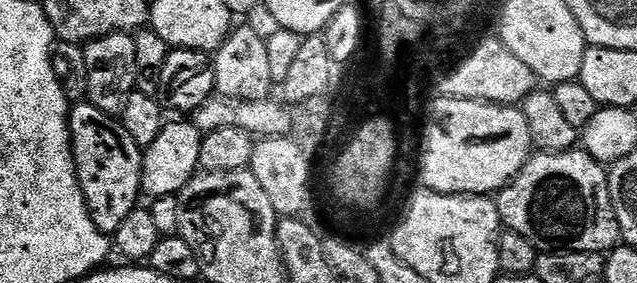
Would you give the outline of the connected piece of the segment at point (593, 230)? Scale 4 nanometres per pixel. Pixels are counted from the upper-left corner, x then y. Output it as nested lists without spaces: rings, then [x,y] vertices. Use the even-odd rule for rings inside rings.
[[[582,147],[570,152],[536,151],[514,180],[498,193],[499,218],[508,232],[529,238],[533,246],[544,252],[601,252],[610,253],[620,243],[621,233],[617,214],[613,210],[613,198],[607,181],[608,169],[598,164]]]

